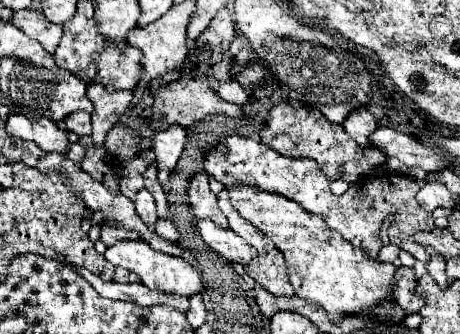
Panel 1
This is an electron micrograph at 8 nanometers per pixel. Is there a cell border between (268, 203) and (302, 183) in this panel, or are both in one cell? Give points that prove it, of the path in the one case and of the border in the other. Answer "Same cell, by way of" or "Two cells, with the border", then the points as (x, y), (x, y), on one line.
Two cells, with the border (228, 187), (236, 186), (240, 183), (249, 183), (255, 188), (280, 194), (300, 204), (308, 213), (320, 216), (331, 230)

